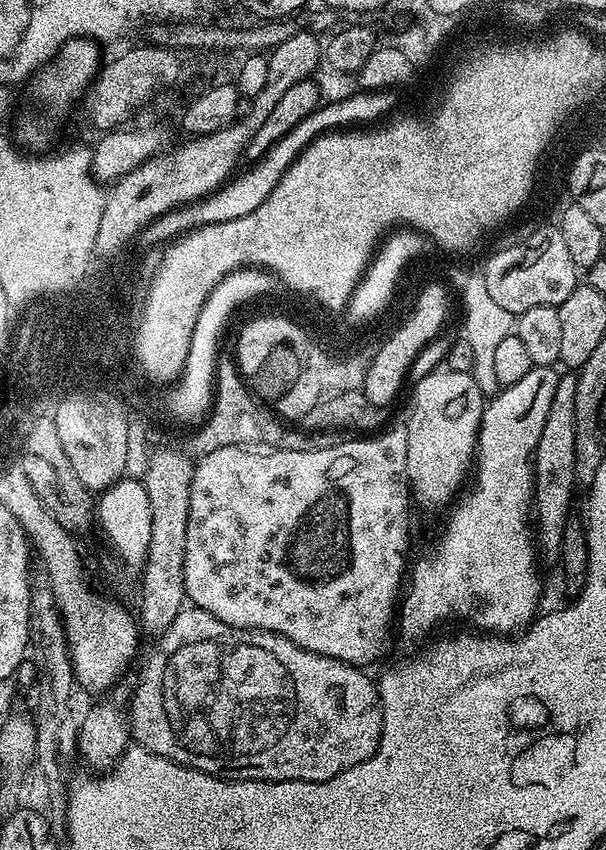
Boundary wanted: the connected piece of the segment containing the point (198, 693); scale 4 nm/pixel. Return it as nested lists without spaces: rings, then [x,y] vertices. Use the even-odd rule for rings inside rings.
[[[185,606],[164,635],[159,637],[157,644],[160,645],[157,646],[156,653],[145,662],[140,685],[132,696],[132,712],[130,708],[130,736],[141,748],[173,760],[175,764],[184,764],[188,768],[197,768],[200,772],[218,776],[221,780],[301,780],[315,784],[342,774],[350,766],[358,766],[358,762],[366,762],[366,758],[380,749],[382,692],[374,680],[364,673],[367,671],[361,670],[357,665],[329,656],[319,656],[273,632],[235,628],[195,606]]]

